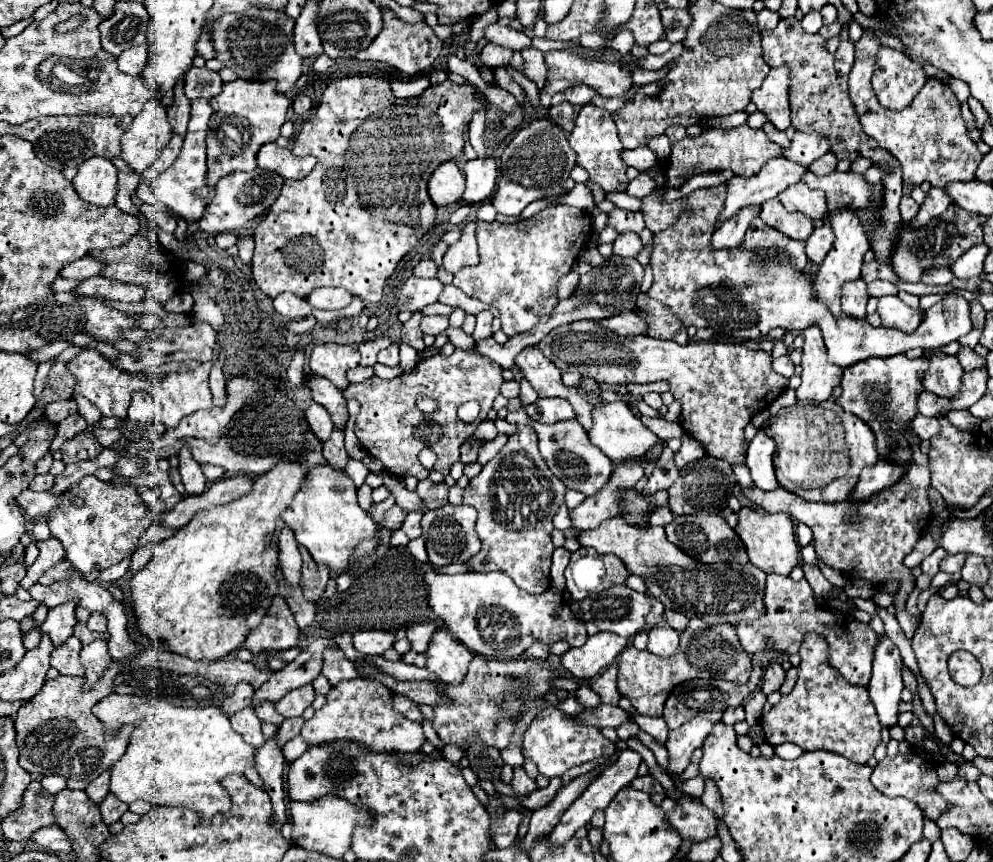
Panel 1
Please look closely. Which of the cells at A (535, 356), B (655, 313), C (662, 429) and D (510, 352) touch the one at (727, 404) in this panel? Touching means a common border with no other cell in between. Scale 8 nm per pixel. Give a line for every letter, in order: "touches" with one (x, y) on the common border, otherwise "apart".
A: touches (548, 358)
B: touches (668, 339)
C: touches (682, 426)
D: touches (581, 319)

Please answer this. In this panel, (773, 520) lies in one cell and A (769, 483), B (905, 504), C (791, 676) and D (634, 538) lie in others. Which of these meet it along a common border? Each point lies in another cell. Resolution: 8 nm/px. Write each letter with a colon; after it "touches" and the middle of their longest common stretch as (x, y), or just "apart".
A: apart
B: touches (773, 512)
C: apart
D: touches (758, 567)

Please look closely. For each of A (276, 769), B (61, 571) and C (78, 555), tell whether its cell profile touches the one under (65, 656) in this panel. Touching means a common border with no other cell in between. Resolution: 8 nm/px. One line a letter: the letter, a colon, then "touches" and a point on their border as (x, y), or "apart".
A: apart
B: apart
C: apart

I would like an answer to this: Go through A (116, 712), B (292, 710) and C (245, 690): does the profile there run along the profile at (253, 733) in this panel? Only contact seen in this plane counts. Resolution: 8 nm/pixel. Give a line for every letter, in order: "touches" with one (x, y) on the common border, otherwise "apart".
A: touches (240, 734)
B: apart
C: touches (238, 710)

